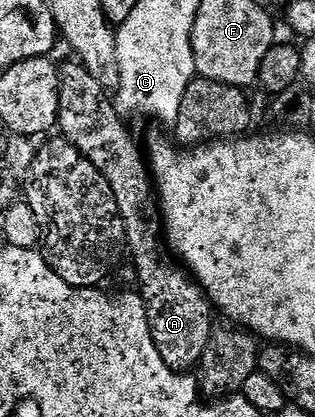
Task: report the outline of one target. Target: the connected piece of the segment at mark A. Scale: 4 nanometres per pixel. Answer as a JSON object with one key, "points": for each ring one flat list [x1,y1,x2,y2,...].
{"points":[[77,59,70,60,66,65,62,64,59,69,61,82,57,123,60,136,73,144,106,177,114,193,114,201,125,220,127,253,129,257,133,256,133,265,137,268,137,281,141,284,139,292,144,298,145,314,151,327,151,339,155,343,155,351,159,351,159,359,163,359,163,363,167,363,167,367,171,367,176,373,189,373,196,370,201,356,207,350,207,343,211,339,215,324,214,306,206,297,204,289,170,256,163,244,163,233,155,216,155,185,151,180,151,170,142,150,141,153,137,150,137,145,133,142,128,127,125,126,126,118,119,112,118,106,111,100,107,90,100,85,99,80,87,71,87,67]]}

